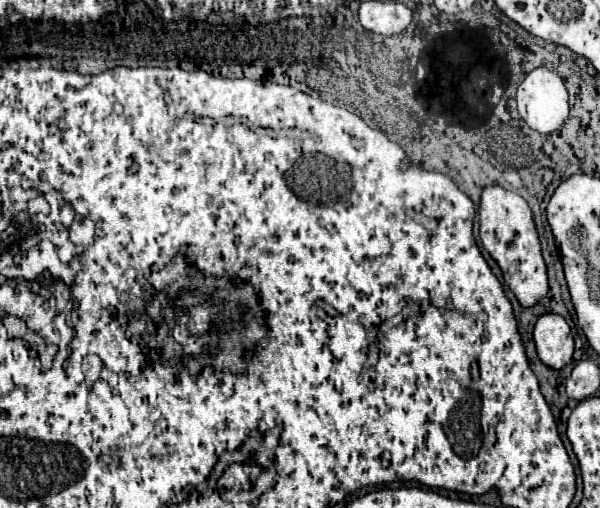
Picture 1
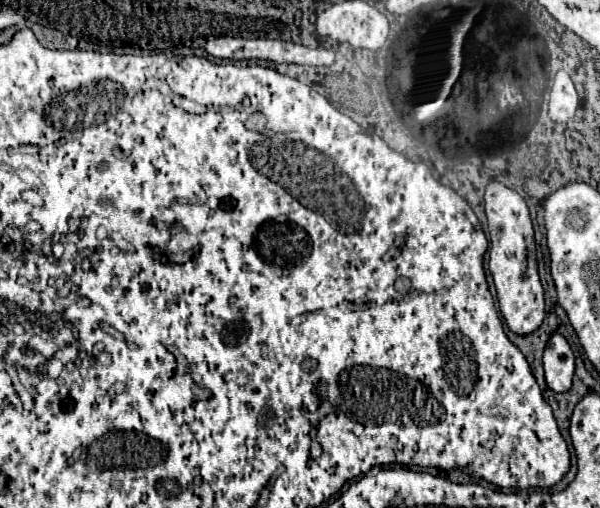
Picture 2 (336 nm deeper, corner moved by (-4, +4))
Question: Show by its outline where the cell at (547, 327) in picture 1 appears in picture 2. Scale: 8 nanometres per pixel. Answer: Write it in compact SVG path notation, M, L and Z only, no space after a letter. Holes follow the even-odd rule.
M551 335L545 353L543 353L543 369L545 381L551 391L565 393L571 389L573 373L575 373L575 357L563 335Z

